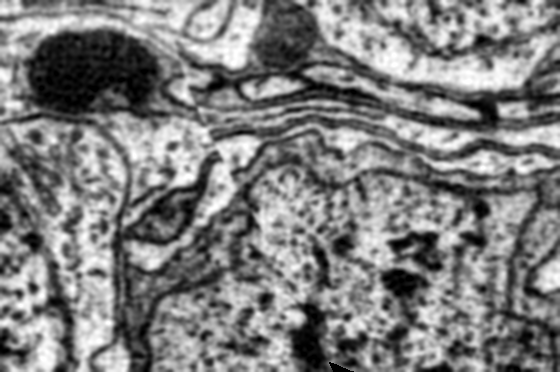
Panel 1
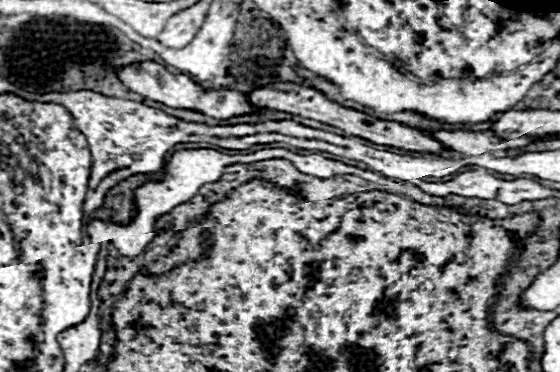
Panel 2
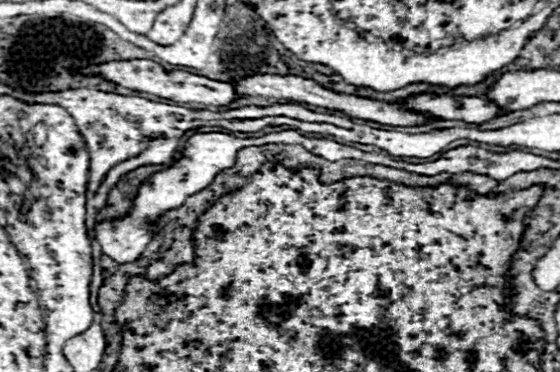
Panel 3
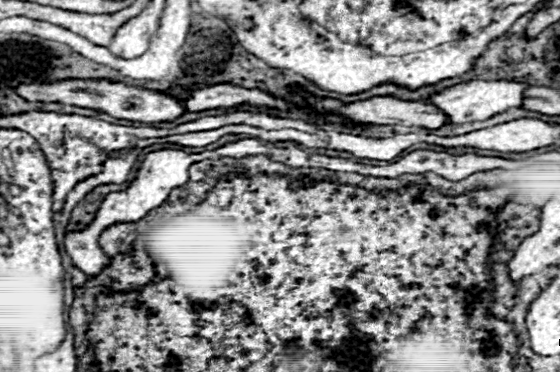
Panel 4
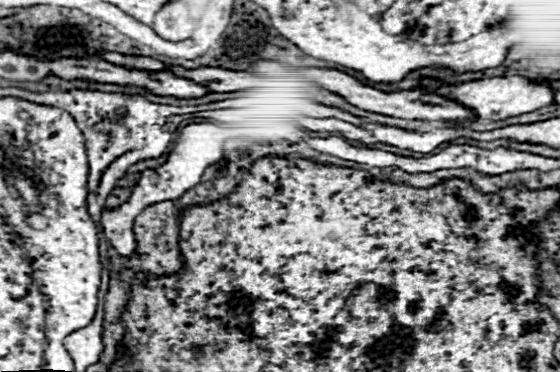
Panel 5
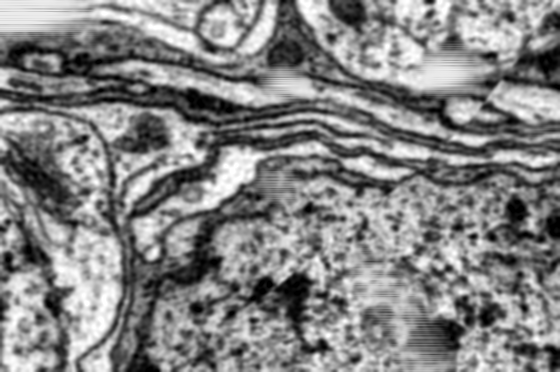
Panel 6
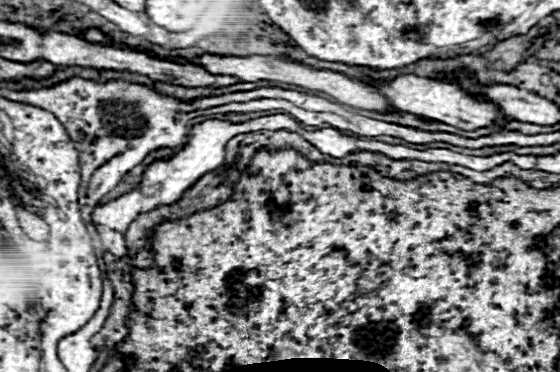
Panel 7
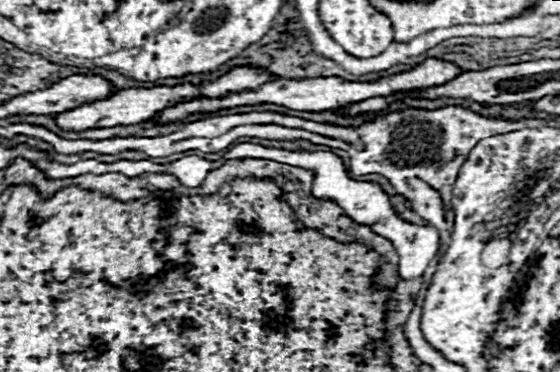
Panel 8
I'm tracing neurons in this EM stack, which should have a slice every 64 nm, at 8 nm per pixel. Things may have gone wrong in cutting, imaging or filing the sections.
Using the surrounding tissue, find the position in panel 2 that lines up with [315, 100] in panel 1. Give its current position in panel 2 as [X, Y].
[283, 125]

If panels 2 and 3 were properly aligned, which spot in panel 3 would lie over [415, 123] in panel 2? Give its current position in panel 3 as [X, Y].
[419, 97]

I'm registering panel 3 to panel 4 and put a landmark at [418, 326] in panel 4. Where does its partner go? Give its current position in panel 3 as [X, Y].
[452, 322]

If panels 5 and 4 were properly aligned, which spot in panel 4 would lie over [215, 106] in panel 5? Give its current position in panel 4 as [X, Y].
[180, 127]

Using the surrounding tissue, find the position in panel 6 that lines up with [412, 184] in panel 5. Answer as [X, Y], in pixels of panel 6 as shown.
[457, 179]

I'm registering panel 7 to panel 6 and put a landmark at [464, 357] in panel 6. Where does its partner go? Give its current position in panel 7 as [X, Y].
[408, 354]

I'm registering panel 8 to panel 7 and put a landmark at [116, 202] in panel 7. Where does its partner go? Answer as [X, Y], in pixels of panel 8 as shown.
[411, 227]

